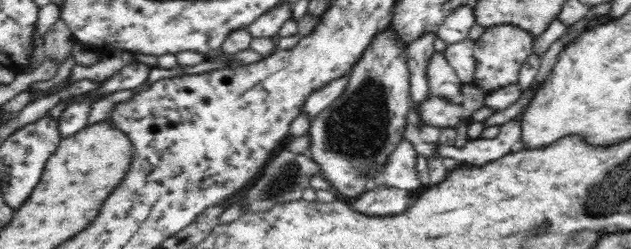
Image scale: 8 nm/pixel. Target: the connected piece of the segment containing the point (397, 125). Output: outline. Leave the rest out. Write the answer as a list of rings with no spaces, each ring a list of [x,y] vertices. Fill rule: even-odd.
[[[385,27],[375,36],[372,44],[357,60],[349,72],[349,82],[342,95],[335,99],[316,119],[310,121],[308,136],[310,136],[310,155],[322,168],[322,177],[331,185],[334,191],[339,191],[344,197],[355,199],[367,189],[370,172],[386,164],[388,156],[398,147],[404,135],[404,129],[411,119],[410,109],[410,70],[406,62],[406,48],[398,45],[395,33]]]

